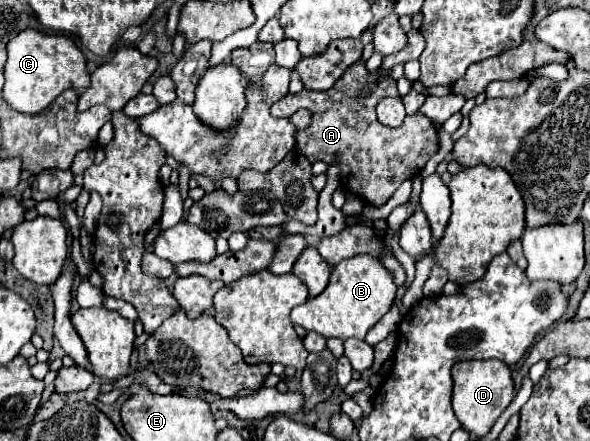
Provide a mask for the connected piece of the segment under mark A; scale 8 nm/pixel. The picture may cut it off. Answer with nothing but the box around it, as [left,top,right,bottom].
[272,30,440,207]

